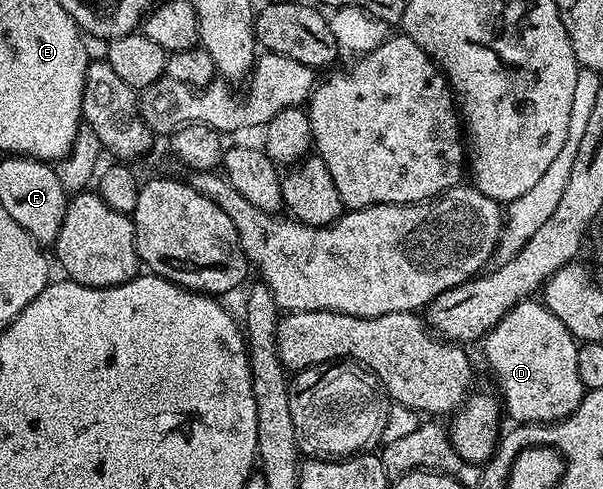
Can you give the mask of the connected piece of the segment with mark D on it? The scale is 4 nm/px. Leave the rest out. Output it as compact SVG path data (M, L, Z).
M526 301L517 303L500 319L490 331L485 334L483 340L485 346L485 359L497 378L497 387L501 390L500 402L503 411L514 420L514 424L523 423L558 423L560 419L566 419L571 413L575 413L581 399L585 396L586 389L583 381L579 381L579 357L577 356L578 340L573 334L551 313L541 301Z

